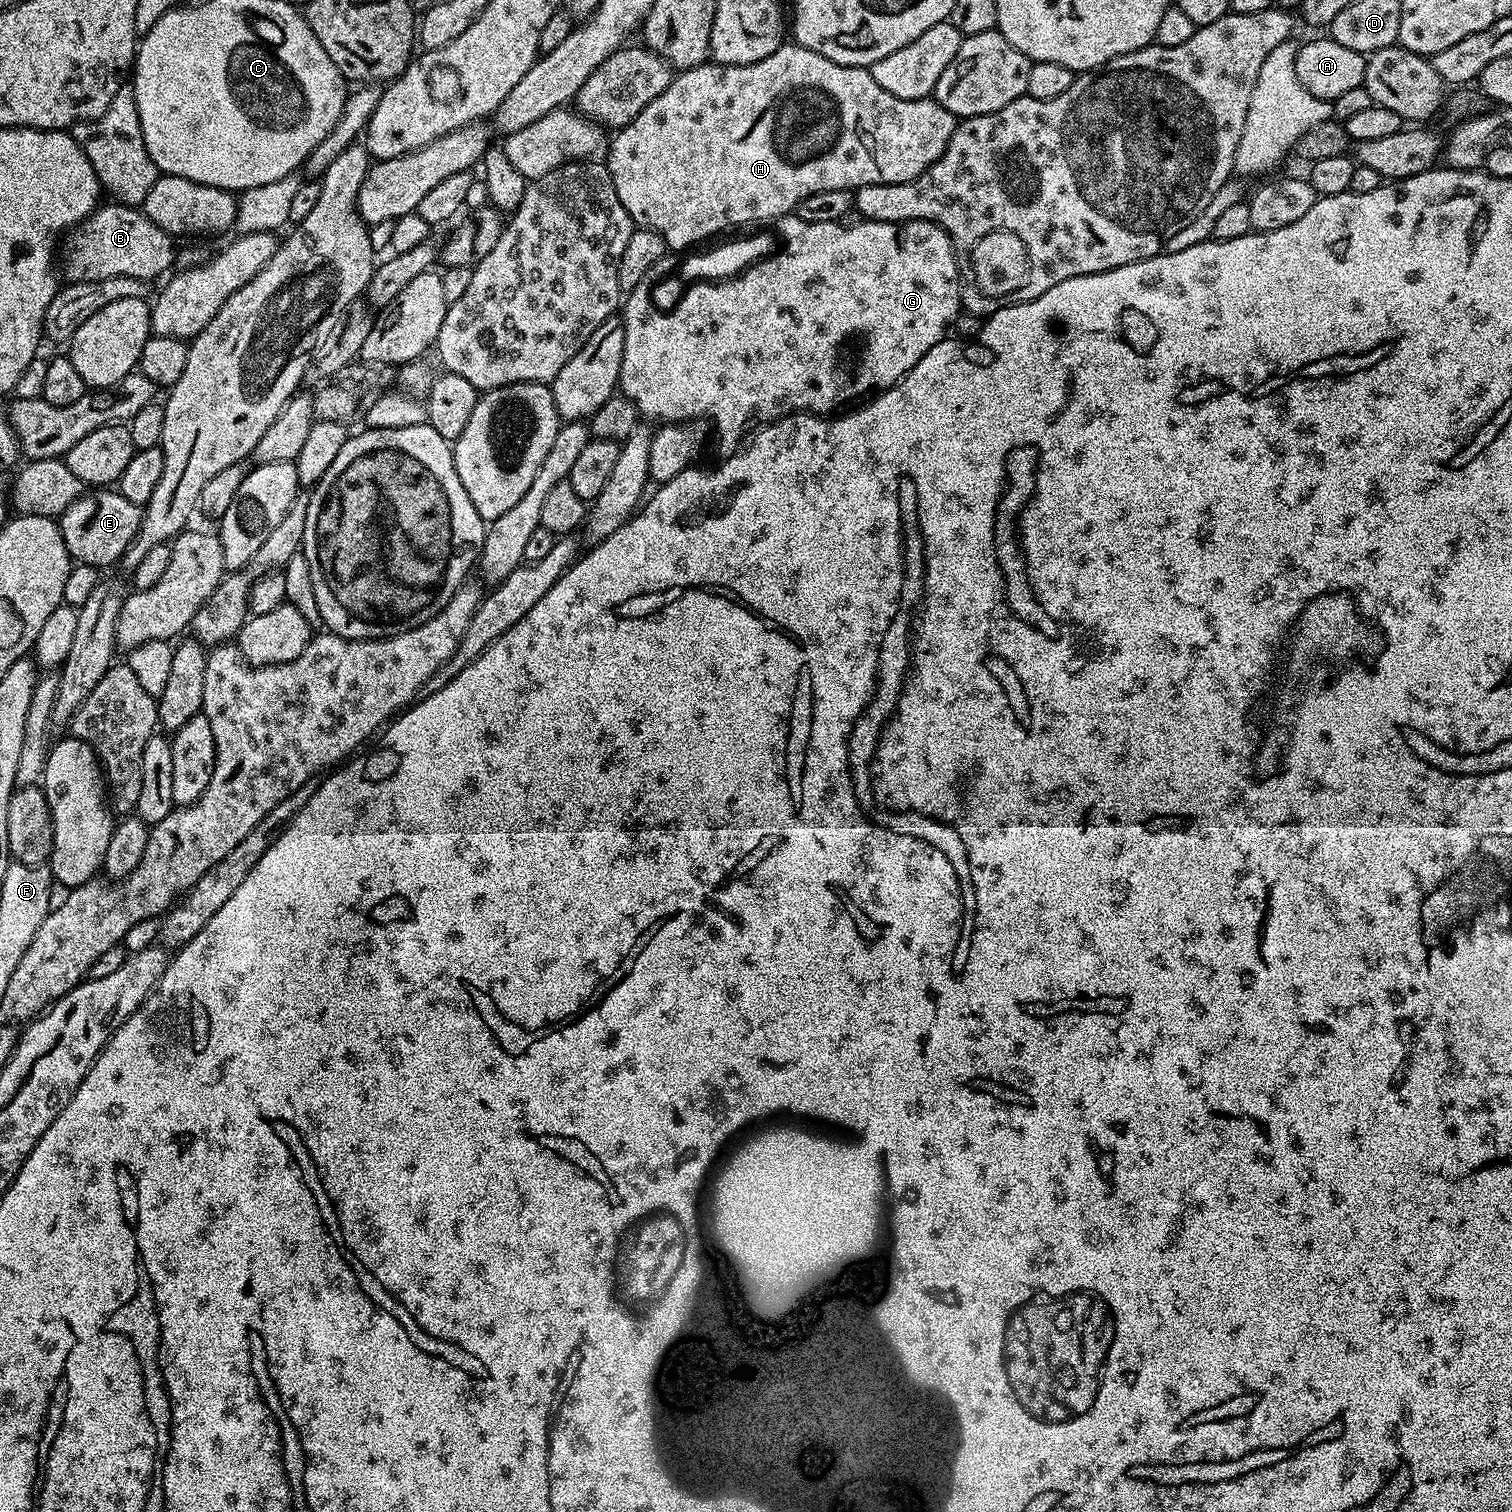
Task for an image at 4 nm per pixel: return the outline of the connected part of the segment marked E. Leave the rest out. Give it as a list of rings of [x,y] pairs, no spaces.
[[[88,490],[59,516],[58,523],[68,555],[75,563],[107,570],[111,564],[116,564],[119,560],[125,559],[128,546],[140,529],[141,515],[142,508],[134,502],[128,501],[119,490]]]

